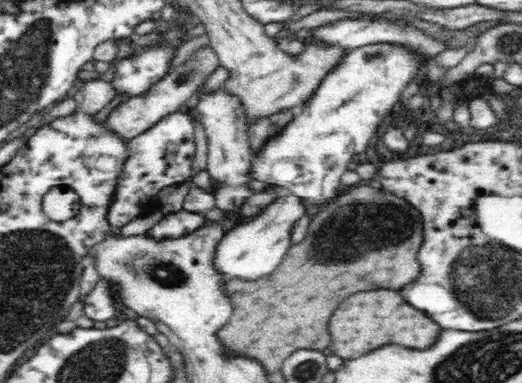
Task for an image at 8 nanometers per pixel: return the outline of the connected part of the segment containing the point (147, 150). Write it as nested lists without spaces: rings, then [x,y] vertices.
[[[176,113],[166,116],[150,131],[131,138],[131,158],[119,180],[118,195],[108,212],[108,220],[116,229],[128,224],[155,207],[159,191],[182,183],[191,174],[195,156],[194,118],[190,114]]]

